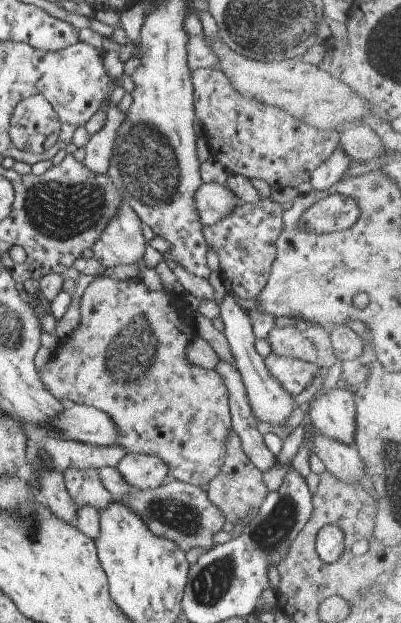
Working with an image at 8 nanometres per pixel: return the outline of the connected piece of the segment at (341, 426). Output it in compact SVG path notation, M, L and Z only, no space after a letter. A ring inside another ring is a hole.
M327 389L309 401L309 421L317 434L353 447L355 439L355 405L347 390Z

